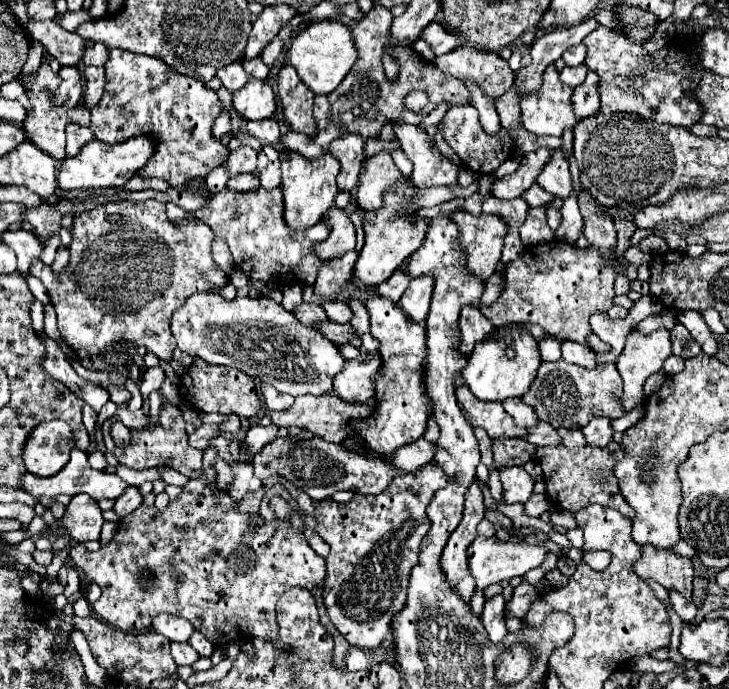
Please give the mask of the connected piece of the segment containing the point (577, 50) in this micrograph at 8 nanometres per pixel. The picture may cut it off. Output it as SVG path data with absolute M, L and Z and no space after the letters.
M581 43L581 45L575 45L575 47L567 49L567 53L563 53L561 59L563 59L565 65L569 65L569 67L577 67L577 65L581 65L583 59L585 59L585 45Z

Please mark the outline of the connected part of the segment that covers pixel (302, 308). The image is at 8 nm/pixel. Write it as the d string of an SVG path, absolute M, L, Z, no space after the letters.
M301 303L293 309L293 313L295 313L295 317L299 317L299 321L303 321L303 325L309 325L309 327L313 327L315 321L327 319L323 309L319 305L313 305L313 303Z

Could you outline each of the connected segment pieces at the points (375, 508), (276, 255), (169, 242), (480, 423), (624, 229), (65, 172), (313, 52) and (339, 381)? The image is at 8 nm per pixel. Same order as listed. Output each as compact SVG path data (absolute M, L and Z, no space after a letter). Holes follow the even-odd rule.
M429 461L415 473L393 477L389 487L379 495L353 495L349 503L337 503L333 499L315 501L315 531L331 547L327 555L323 599L327 615L331 617L337 631L349 641L349 645L371 651L377 649L389 635L391 617L405 605L409 575L411 569L417 565L419 545L431 527L425 507L429 505L435 491L439 491L443 485L447 485L445 471L435 461Z
M281 187L257 189L245 193L225 189L217 193L217 197L213 197L211 201L211 229L217 237L227 241L235 265L247 277L265 283L275 281L275 285L289 283L289 281L315 283L317 269L323 263L315 257L313 243L323 241L329 235L329 227L325 221L319 221L319 225L314 225L301 233L291 231L283 219Z
M145 201L145 203L107 203L97 205L91 211L75 215L73 221L73 241L69 243L71 259L69 265L59 271L59 285L49 285L49 299L55 307L59 319L59 331L63 341L75 351L77 361L89 369L93 367L93 357L101 357L107 365L115 367L117 373L111 373L111 383L115 387L125 387L129 369L123 361L123 353L131 355L119 343L129 341L133 345L145 345L147 351L155 353L161 361L171 361L177 347L175 337L171 335L171 315L183 305L187 297L201 291L223 289L229 285L229 277L223 269L213 263L211 257L211 229L197 219L183 219L179 225L169 223L165 215L165 203ZM119 215L123 221L111 223L109 217Z
M459 385L455 389L459 407L471 427L483 427L491 439L505 439L505 437L523 437L527 429L517 427L511 421L511 415L505 413L503 405L497 401L479 401L467 385Z
M615 215L613 217L617 243L615 243L615 265L611 267L603 253L595 245L587 249L579 249L577 245L569 245L565 241L549 241L535 247L527 247L525 253L507 263L505 267L505 289L499 299L491 305L483 305L481 313L495 325L511 325L511 323L537 323L549 335L559 341L575 341L589 347L591 325L589 317L593 313L607 313L613 305L613 283L619 275L623 253L629 249L629 239L637 231L637 225L631 217Z
M139 135L131 141L123 141L119 145L109 145L103 141L91 141L91 145L83 147L79 157L67 157L59 167L59 187L63 191L71 189L121 189L139 169L145 167L149 157L153 155L159 143L157 135Z
M327 19L327 21L309 25L301 33L297 33L295 39L291 39L287 53L285 53L285 63L293 65L297 69L303 83L315 95L331 93L339 85L339 81L343 81L347 77L347 73L351 71L355 61L357 61L357 49L355 49L355 39L353 39L351 27L343 25L343 21L339 21L339 19Z
M377 351L347 361L343 373L333 381L335 395L351 403L367 403L375 395L375 375L379 367L381 355Z

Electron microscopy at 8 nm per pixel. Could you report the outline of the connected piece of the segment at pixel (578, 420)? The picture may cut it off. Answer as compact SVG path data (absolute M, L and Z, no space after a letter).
M563 359L553 363L541 363L531 389L523 395L523 401L535 409L539 419L549 421L555 429L561 425L577 429L587 425L593 417L621 417L619 397L623 395L623 381L613 363L601 363L595 369L575 367Z

